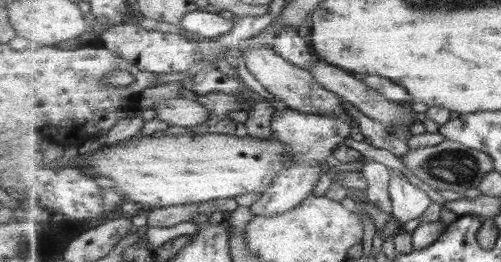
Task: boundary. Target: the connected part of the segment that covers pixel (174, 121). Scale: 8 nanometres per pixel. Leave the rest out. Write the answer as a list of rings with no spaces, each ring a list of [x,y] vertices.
[[[175,98],[163,100],[153,108],[161,120],[169,122],[170,125],[195,127],[207,122],[212,112],[199,101],[187,98]]]

